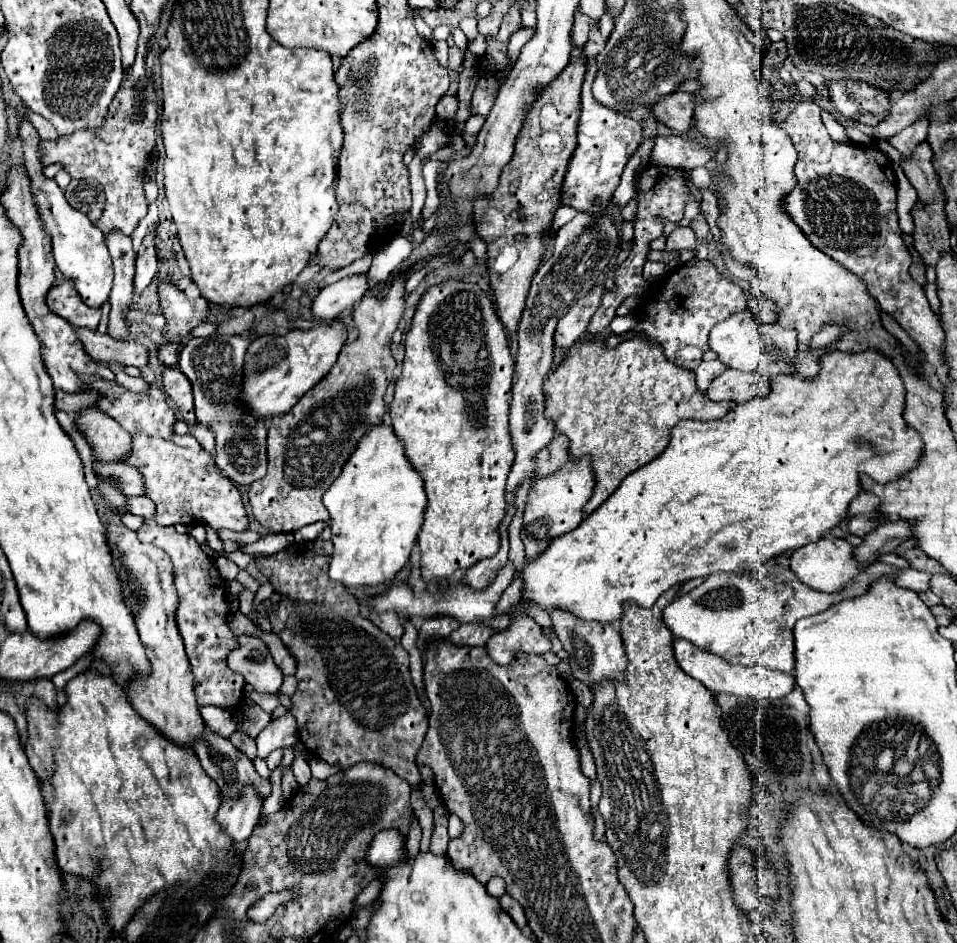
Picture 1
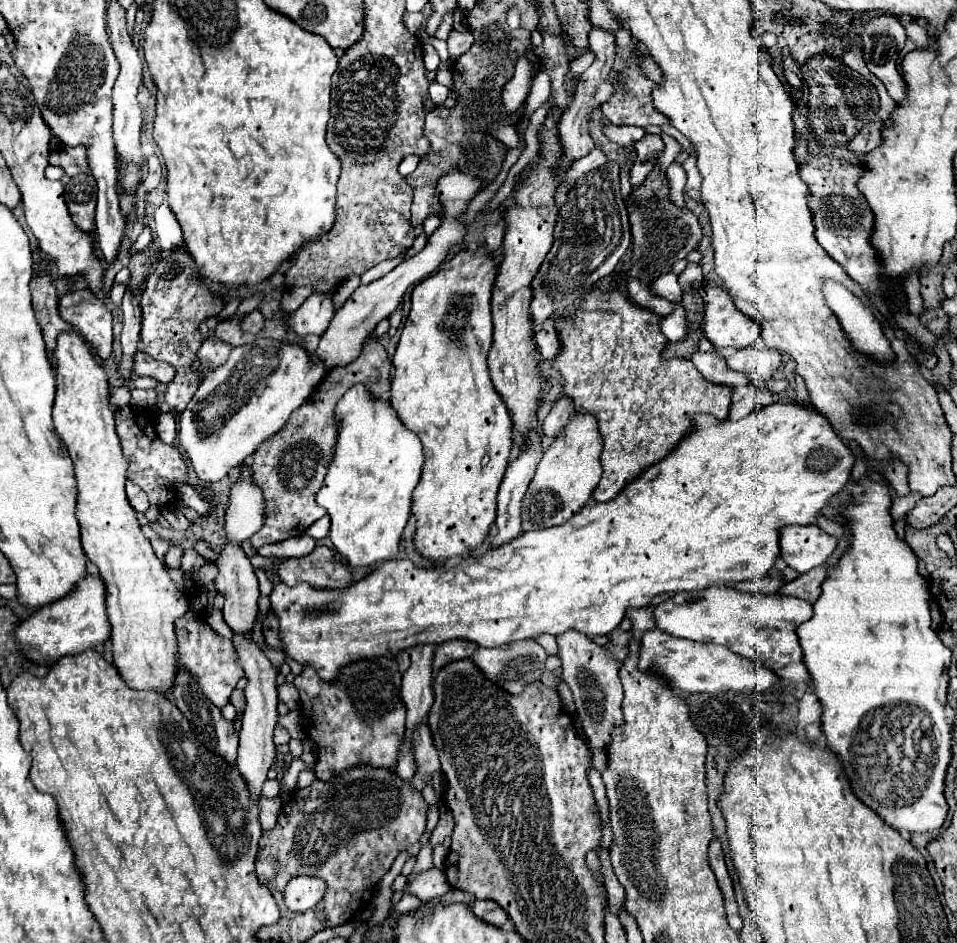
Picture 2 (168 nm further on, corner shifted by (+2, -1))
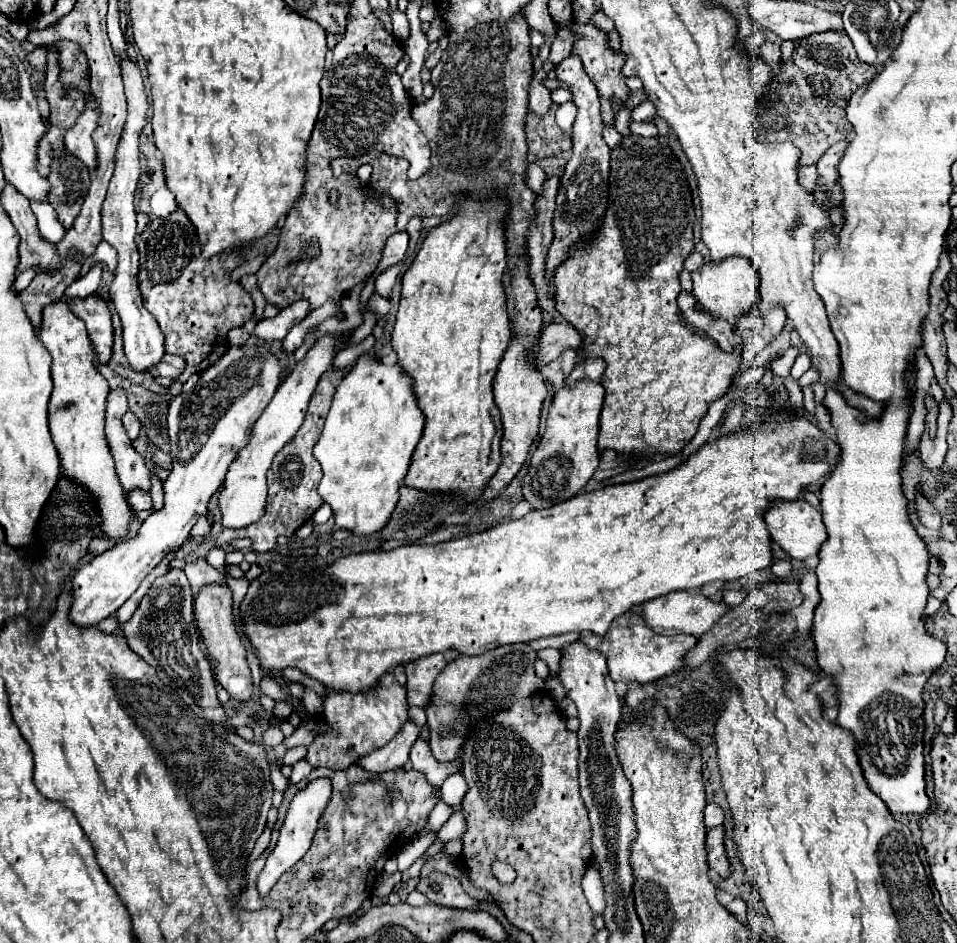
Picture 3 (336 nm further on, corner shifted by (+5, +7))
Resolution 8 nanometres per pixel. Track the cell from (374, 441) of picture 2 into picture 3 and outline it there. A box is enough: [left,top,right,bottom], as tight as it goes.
[313,353,425,535]

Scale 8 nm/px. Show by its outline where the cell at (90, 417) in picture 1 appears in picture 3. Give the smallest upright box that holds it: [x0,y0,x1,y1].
[39,301,131,543]

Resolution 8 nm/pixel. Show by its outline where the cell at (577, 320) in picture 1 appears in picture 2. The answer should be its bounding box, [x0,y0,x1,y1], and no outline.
[536,319,560,361]

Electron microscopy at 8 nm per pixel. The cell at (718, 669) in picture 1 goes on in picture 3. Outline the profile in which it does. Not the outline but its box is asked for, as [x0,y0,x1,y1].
[579,613,697,683]

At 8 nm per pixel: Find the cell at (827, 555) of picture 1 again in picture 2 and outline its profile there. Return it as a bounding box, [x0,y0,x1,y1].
[780,525,838,573]

